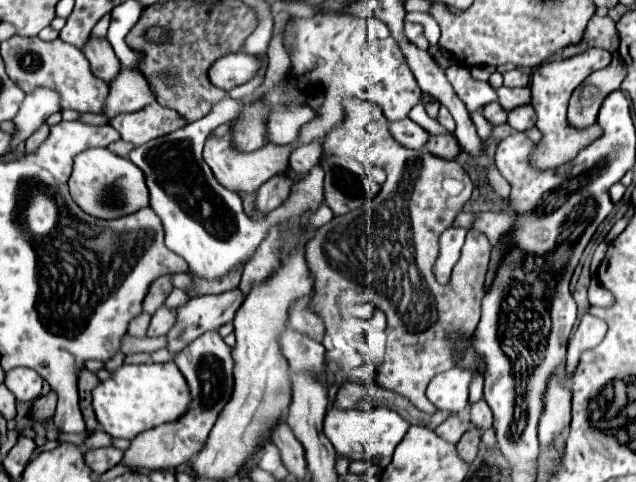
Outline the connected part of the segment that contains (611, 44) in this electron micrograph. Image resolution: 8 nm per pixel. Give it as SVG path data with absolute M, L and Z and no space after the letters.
M593 16L585 28L585 34L581 38L581 42L577 44L571 44L567 48L563 48L563 56L575 56L579 52L585 52L587 48L593 48L593 46L599 46L599 48L605 48L609 52L617 52L619 48L619 36L617 36L617 30L615 30L615 22L605 16L605 18L599 18L599 16Z

